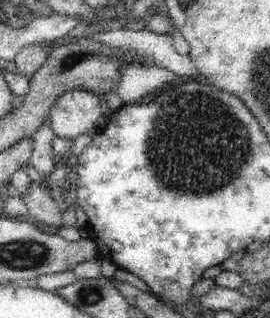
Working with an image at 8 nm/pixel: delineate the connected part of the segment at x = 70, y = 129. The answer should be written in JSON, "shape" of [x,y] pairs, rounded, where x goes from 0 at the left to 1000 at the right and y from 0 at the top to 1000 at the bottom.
{"shape":[[[252,283],[181,352],[185,399],[230,440],[281,440],[344,409],[374,365],[359,302],[322,283]]]}

